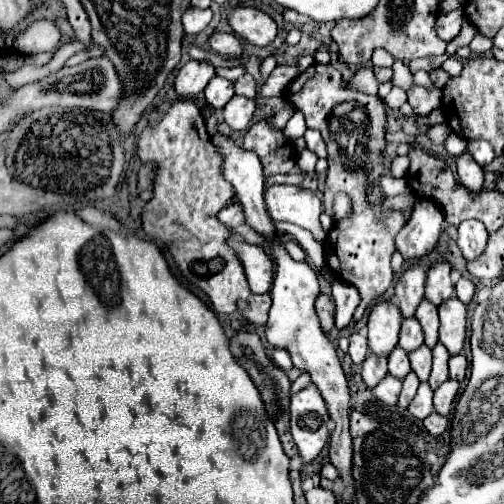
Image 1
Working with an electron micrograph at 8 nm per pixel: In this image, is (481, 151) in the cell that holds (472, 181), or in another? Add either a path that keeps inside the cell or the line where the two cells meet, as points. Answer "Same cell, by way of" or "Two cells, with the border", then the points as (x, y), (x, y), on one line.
Two cells, with the border (465, 151), (468, 151), (472, 155), (472, 158), (474, 158), (474, 160), (476, 160), (476, 162), (478, 162), (478, 164), (481, 167), (483, 167)

